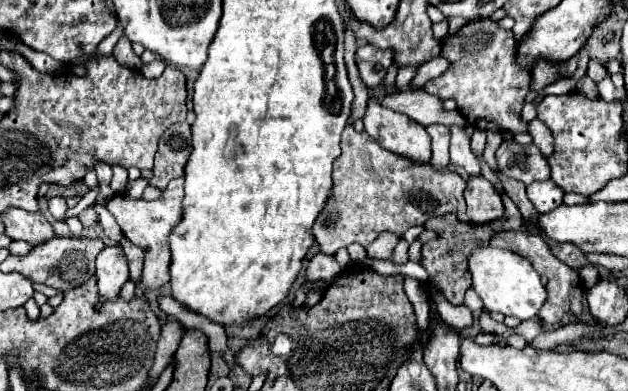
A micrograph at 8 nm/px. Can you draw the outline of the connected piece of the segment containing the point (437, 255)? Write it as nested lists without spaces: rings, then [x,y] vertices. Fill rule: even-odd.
[[[502,193],[502,201],[504,201],[504,215],[502,219],[494,219],[488,225],[482,225],[482,227],[474,227],[474,225],[464,225],[456,219],[456,215],[440,215],[440,217],[434,217],[430,219],[432,225],[442,225],[442,237],[436,237],[428,243],[424,243],[424,249],[422,249],[422,265],[424,269],[428,269],[428,275],[432,277],[432,285],[428,287],[430,289],[430,295],[434,293],[442,293],[450,303],[454,305],[462,305],[464,301],[464,293],[466,289],[470,287],[470,273],[468,273],[468,255],[474,247],[490,241],[490,235],[494,231],[508,231],[508,229],[522,229],[522,215],[518,211],[518,207],[514,205],[514,201]]]

